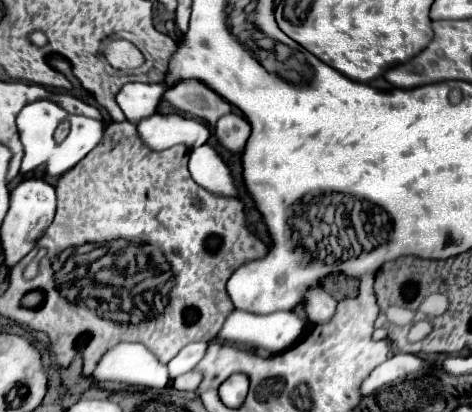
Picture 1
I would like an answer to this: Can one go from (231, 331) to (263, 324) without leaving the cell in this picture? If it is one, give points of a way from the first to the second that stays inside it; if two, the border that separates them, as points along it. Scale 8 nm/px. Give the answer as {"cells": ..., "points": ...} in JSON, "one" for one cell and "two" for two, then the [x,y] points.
{"cells":"one","points":[[247,330]]}

